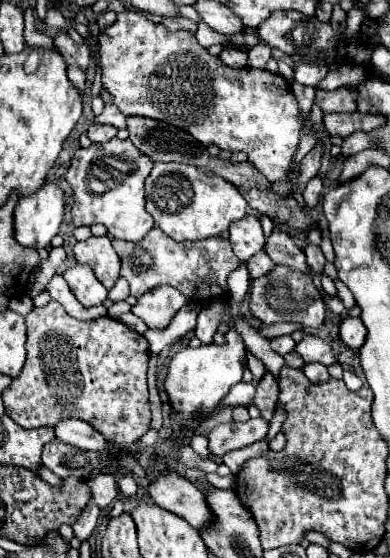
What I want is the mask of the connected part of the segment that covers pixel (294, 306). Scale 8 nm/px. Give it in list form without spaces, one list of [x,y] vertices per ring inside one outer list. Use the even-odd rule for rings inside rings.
[[[275,267],[271,275],[253,281],[249,309],[253,317],[257,317],[265,325],[279,323],[279,321],[293,321],[293,323],[301,323],[305,329],[319,329],[325,323],[325,303],[311,275],[287,271],[285,267]]]

